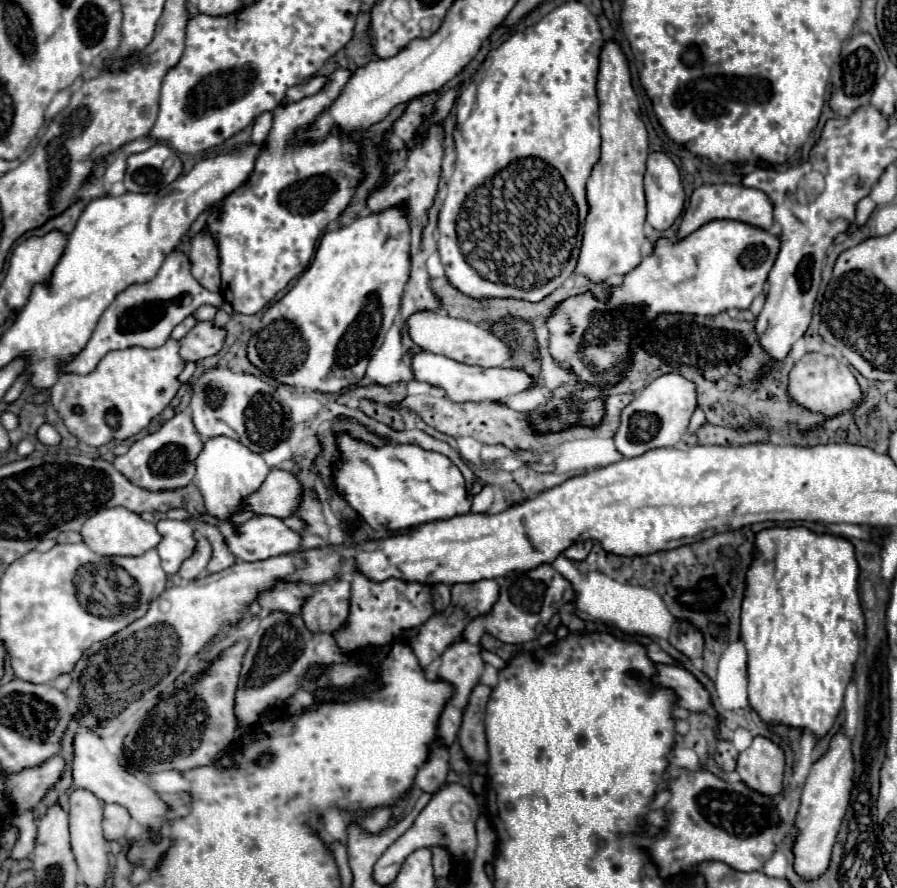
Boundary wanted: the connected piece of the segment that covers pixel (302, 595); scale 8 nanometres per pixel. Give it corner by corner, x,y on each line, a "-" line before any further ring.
278,583
272,591
262,593
258,603
268,613
272,611
288,611
288,615
302,615
304,599
312,595
308,591
308,585
300,583

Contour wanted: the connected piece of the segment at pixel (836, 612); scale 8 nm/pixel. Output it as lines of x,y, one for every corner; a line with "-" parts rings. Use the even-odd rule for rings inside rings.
774,527
774,529
764,529
756,535
756,561
754,565
748,569
748,587
746,587
746,597
742,603
742,639
744,639
744,647
748,651
748,699
750,699
750,707
762,717
762,721
766,721
768,725
786,725
786,727
794,727
800,731
810,731
816,739
824,737
838,713
842,711
844,705
844,691
852,681
854,675
854,665
856,659
860,655
860,639
864,637
864,613
860,607
860,597
858,597
858,563
854,557
854,547
852,543
848,543
842,537
834,537
834,535
816,535
812,531
808,531
806,527
792,527
792,529
782,529
782,527

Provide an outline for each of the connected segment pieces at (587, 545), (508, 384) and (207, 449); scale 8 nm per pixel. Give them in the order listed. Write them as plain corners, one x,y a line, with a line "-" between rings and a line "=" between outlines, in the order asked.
582,541
582,543
576,543
576,545
568,547
568,549
564,551
564,555
566,555
568,559
572,559
572,561
584,561
584,559
588,557
590,549
592,549
592,541
=
422,351
412,361
412,371
418,381
432,383
436,387
442,387
446,391
446,397
452,401
500,401
510,395
518,395
534,385
534,377
520,369
484,369
484,367
472,367
464,363
456,363
454,359
448,359
444,355
=
214,437
204,443
204,451
196,459
194,483
198,485
204,497
206,513
224,521
244,511
240,503
244,503
244,499
252,495
252,491
260,489
260,483
264,483
268,473
270,473
270,467
264,463
262,455
252,453
240,441
234,441
230,437

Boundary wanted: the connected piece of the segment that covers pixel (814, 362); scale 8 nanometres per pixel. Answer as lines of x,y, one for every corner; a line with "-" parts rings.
806,353
788,373
788,397
798,407
824,415
824,419
832,419
842,413
848,413
854,403
860,403
864,391
846,363
834,357
824,357
820,353

